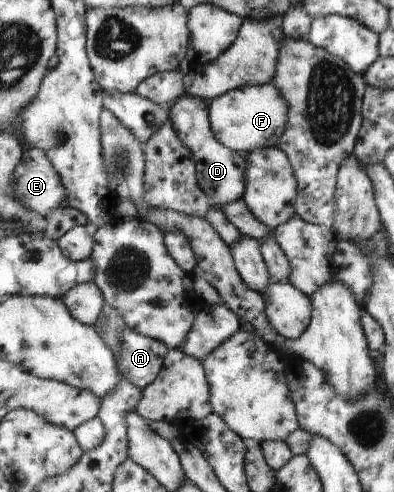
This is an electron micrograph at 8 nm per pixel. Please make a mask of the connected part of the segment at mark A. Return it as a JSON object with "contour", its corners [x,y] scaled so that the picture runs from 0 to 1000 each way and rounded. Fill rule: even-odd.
{"contour":[[[330,665],[302,671],[307,697],[289,724],[305,764],[345,789],[376,785],[406,752],[429,707],[414,695],[355,679]]]}

